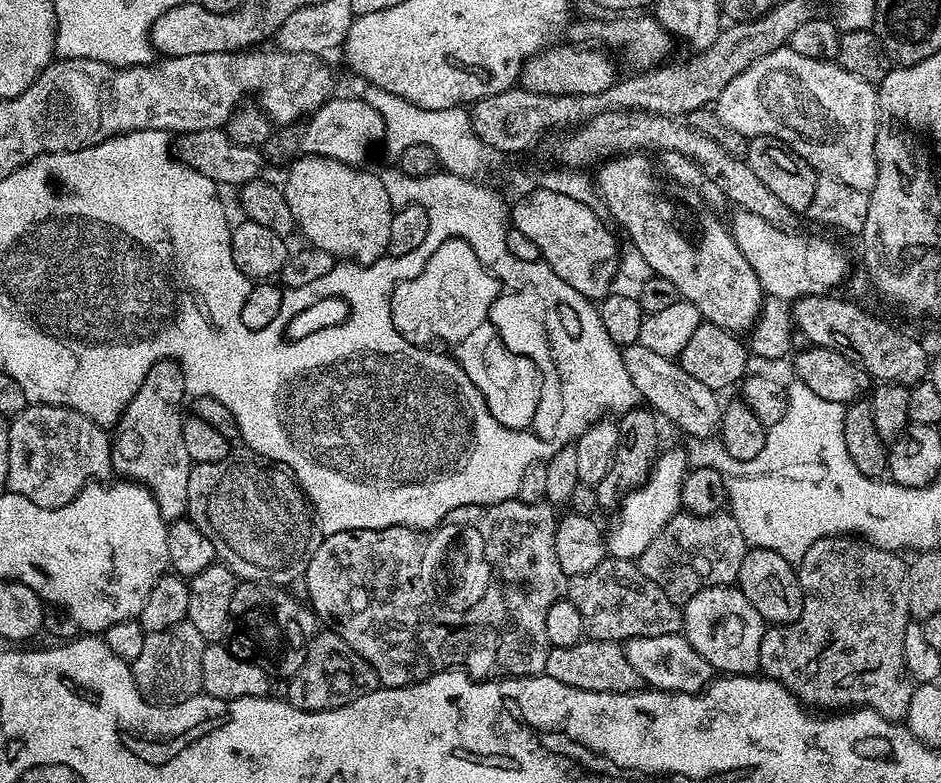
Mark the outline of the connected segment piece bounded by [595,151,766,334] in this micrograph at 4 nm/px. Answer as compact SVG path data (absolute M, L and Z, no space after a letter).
M643 151L638 152L626 152L623 156L613 156L601 163L599 167L595 169L596 172L596 184L600 187L600 196L604 199L604 204L608 207L608 212L617 220L618 223L624 227L626 235L632 239L635 255L646 258L646 262L652 272L657 276L665 276L670 278L670 282L674 282L674 286L678 286L681 297L683 299L694 302L694 306L698 306L701 317L707 323L718 326L719 328L725 328L728 332L734 332L737 334L747 333L756 324L756 320L760 317L760 307L764 305L766 299L766 293L762 285L758 282L758 274L754 274L754 270L750 270L750 262L746 262L746 258L742 258L742 250L738 250L738 246L734 242L729 225L724 224L711 212L710 209L704 205L704 200L700 197L701 193L694 188L687 188L681 184L673 184L669 182L652 164L647 160Z

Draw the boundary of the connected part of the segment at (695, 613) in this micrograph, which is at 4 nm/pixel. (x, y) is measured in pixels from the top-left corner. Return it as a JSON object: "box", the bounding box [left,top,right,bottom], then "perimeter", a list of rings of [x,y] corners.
{"box":[682,587,766,676],"perimeter":[[[739,587],[704,588],[682,605],[682,635],[710,662],[717,673],[751,676],[760,667],[760,647],[766,631],[764,619],[746,602]]]}

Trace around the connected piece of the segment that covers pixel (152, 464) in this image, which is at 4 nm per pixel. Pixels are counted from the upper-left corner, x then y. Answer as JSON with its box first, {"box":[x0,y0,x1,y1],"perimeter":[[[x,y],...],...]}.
{"box":[110,360,193,522],"perimeter":[[[160,360],[148,369],[142,386],[138,386],[134,398],[130,398],[116,421],[116,433],[113,431],[110,436],[113,473],[150,489],[158,502],[160,517],[166,522],[179,520],[188,511],[186,493],[190,490],[193,463],[182,439],[184,416],[180,407],[184,400],[186,404],[184,369],[175,360]]]}

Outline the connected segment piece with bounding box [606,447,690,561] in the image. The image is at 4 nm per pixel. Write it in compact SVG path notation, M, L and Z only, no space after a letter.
M683 447L667 448L657 455L656 465L647 482L629 492L615 509L616 517L613 518L612 525L607 525L606 528L609 557L635 561L642 554L642 550L646 550L646 546L654 542L662 526L666 526L666 522L670 522L670 518L674 518L674 514L681 511L682 482L684 475L690 470L689 460Z

